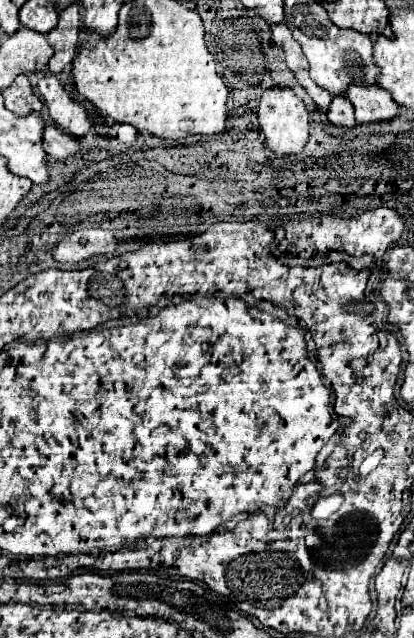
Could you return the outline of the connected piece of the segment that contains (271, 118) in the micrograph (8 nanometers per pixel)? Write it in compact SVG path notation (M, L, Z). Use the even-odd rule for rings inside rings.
M289 87L265 89L259 101L257 115L265 141L277 155L293 155L293 153L297 155L303 151L309 137L309 113L305 109L305 103L295 95L293 89Z

